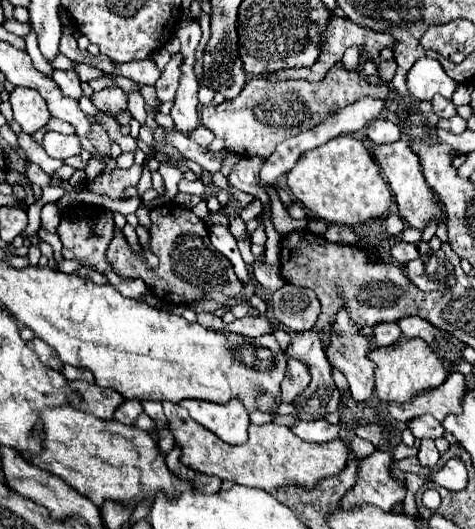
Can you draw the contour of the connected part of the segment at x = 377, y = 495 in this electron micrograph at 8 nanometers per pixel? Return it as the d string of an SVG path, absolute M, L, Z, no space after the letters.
M375 451L359 461L359 477L355 487L343 495L343 509L371 503L383 511L389 511L395 503L403 501L405 485L389 477L391 458L390 452Z

